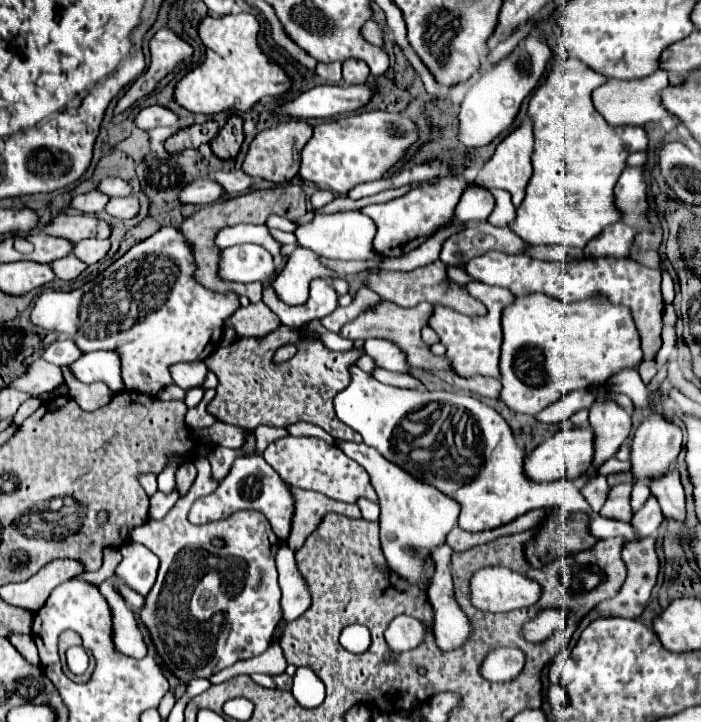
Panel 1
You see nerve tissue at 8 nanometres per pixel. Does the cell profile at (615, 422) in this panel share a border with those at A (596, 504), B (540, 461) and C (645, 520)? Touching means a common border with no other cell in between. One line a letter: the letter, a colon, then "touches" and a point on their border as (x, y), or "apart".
A: touches (591, 479)
B: touches (592, 452)
C: apart

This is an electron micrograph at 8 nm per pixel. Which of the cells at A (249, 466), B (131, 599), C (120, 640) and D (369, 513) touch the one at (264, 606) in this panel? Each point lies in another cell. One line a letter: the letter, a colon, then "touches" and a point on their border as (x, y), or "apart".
A: touches (231, 513)
B: touches (143, 604)
C: touches (138, 619)
D: apart

